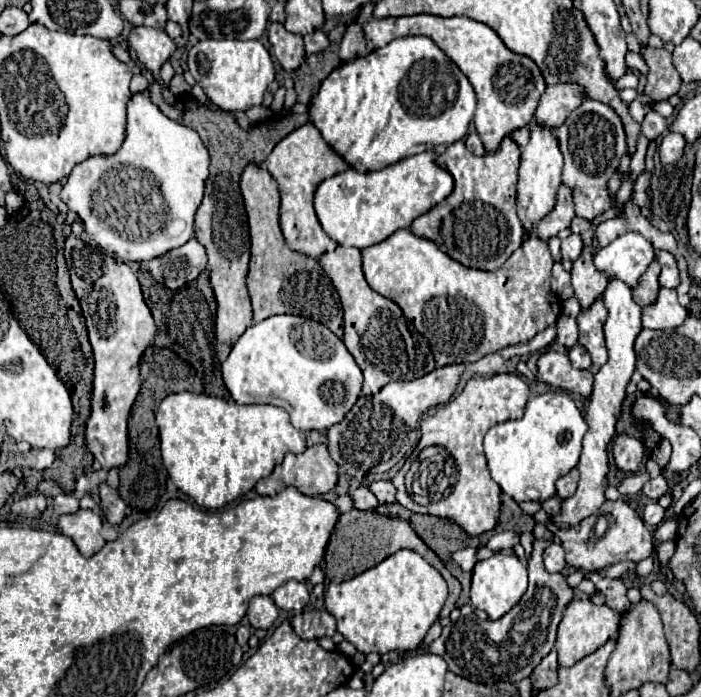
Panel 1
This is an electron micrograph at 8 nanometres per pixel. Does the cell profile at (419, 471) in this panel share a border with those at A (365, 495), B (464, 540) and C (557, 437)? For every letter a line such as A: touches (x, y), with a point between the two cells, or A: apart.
A: apart
B: touches (442, 517)
C: touches (483, 442)

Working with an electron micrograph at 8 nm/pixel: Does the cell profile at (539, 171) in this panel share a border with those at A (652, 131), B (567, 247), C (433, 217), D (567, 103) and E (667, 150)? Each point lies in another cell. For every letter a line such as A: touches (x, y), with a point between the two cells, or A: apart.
A: apart
B: apart
C: touches (516, 195)
D: touches (544, 124)
E: apart

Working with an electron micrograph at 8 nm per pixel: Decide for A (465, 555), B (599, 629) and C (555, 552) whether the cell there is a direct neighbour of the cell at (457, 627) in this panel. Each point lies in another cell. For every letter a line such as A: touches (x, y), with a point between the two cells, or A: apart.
A: apart
B: touches (561, 619)
C: touches (544, 564)

